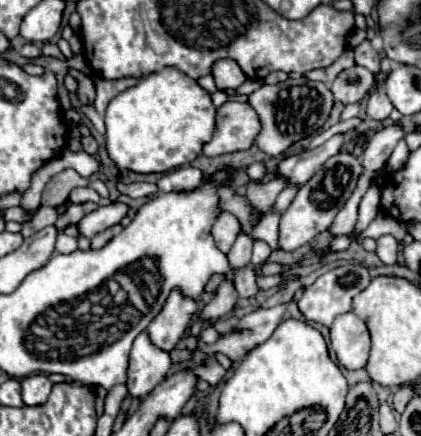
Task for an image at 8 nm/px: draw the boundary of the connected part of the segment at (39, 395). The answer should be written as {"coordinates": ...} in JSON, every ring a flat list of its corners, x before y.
{"coordinates":[[42,373,28,375,28,377,20,379,20,387,22,387,24,405,42,405,52,391,50,379]]}

